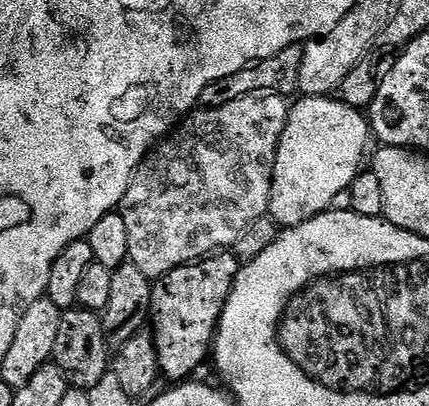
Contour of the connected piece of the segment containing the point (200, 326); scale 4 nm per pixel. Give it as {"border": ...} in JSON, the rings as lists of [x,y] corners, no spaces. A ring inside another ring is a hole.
{"border":[[[224,249],[214,255],[199,260],[197,263],[187,263],[184,267],[173,269],[159,279],[154,280],[151,289],[151,314],[149,327],[155,340],[157,361],[162,378],[175,379],[171,381],[187,381],[203,362],[208,362],[213,351],[215,333],[219,326],[219,318],[231,296],[235,278],[239,275],[240,262],[230,250]]]}

